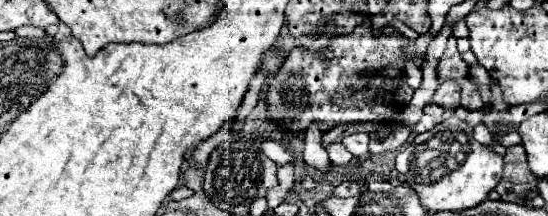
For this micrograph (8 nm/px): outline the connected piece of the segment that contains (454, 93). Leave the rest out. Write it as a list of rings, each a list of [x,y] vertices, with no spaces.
[[[446,80],[438,87],[432,102],[437,103],[437,105],[443,105],[445,109],[451,109],[451,107],[458,107],[460,94],[460,86],[456,82]]]

